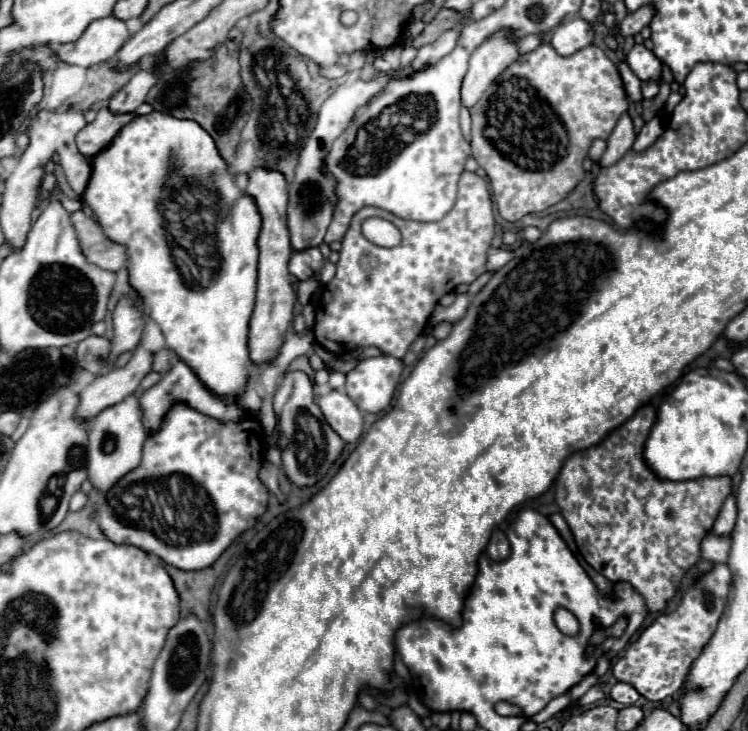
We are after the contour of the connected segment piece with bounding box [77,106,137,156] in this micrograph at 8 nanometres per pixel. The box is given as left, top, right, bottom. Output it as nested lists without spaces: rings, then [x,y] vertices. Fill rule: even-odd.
[[[103,106],[97,112],[97,118],[87,124],[79,134],[77,134],[77,148],[83,156],[95,156],[97,152],[101,152],[111,138],[123,128],[127,126],[137,114],[111,114],[111,110],[107,110],[107,106]]]

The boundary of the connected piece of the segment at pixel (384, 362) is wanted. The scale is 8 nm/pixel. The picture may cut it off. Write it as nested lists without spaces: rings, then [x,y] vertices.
[[[393,356],[361,360],[347,374],[347,396],[363,412],[381,412],[391,404],[401,372],[403,362]]]

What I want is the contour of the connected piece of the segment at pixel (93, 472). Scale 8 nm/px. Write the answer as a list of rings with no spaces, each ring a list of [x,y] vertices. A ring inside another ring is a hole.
[[[135,394],[127,396],[123,402],[105,408],[101,414],[97,414],[91,420],[89,426],[89,464],[87,464],[87,472],[89,472],[89,480],[93,484],[93,488],[99,494],[107,494],[107,490],[111,490],[111,486],[115,482],[119,482],[119,478],[123,478],[123,474],[135,470],[135,466],[139,466],[141,462],[141,452],[143,452],[143,442],[147,440],[147,432],[143,428],[141,422],[141,408],[139,408],[139,400]]]

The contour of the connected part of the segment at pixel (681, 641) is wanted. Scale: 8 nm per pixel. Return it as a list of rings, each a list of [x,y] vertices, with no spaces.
[[[717,564],[711,572],[701,576],[685,594],[679,608],[671,614],[661,614],[649,628],[645,628],[637,642],[629,644],[625,656],[613,666],[613,676],[619,682],[631,684],[647,700],[663,700],[673,696],[687,680],[691,664],[699,658],[715,634],[715,626],[723,614],[729,594],[731,572],[727,564]]]

